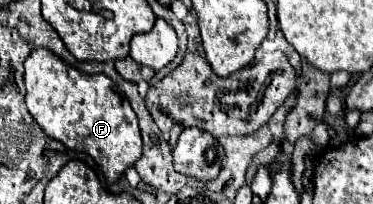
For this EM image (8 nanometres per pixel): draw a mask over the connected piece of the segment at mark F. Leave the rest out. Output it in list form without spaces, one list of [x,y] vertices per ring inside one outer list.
[[[34,49],[24,61],[26,105],[40,129],[68,149],[88,153],[112,185],[142,155],[138,119],[114,81],[106,75],[88,75],[66,65],[48,49]]]

